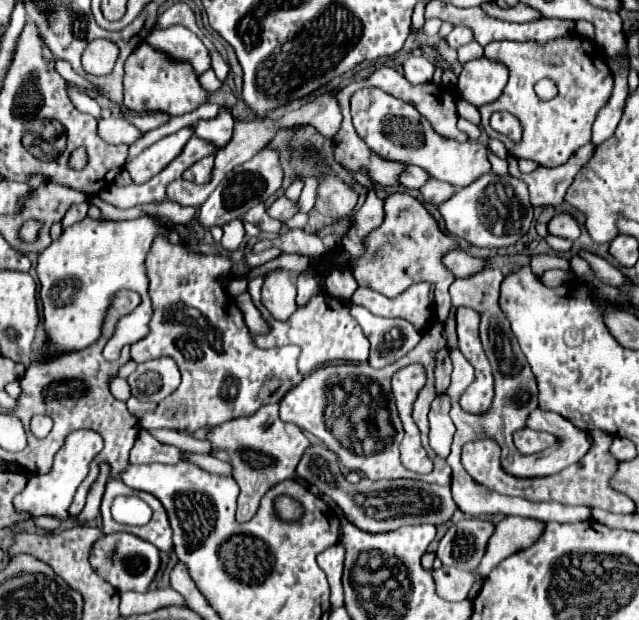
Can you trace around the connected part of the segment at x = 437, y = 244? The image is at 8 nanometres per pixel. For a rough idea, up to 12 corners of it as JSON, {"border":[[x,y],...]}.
{"border":[[409,194],[387,196],[365,256],[343,264],[359,286],[389,298],[434,286],[435,319],[450,313],[457,248]]}

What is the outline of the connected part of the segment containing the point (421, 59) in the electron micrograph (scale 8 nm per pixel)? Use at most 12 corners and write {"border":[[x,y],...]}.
{"border":[[425,56],[403,62],[403,76],[411,84],[429,82],[435,64]]}

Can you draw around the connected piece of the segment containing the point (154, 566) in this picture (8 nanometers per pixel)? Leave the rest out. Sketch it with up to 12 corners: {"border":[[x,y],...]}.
{"border":[[133,534],[103,536],[89,562],[117,592],[147,592],[161,558]]}

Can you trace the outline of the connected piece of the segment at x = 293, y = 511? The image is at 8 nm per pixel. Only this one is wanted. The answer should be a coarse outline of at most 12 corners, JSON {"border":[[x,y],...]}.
{"border":[[281,496],[275,502],[283,520],[297,520],[303,512],[293,498]]}

